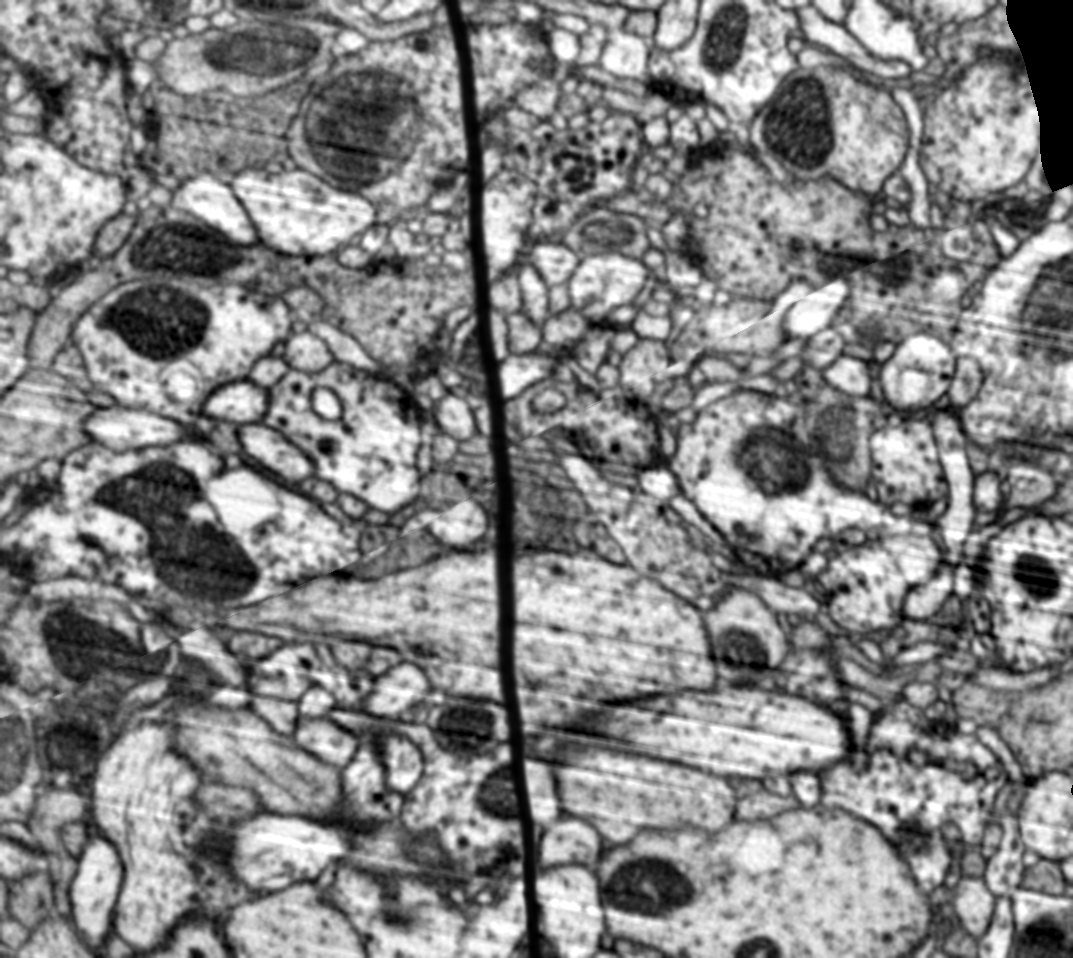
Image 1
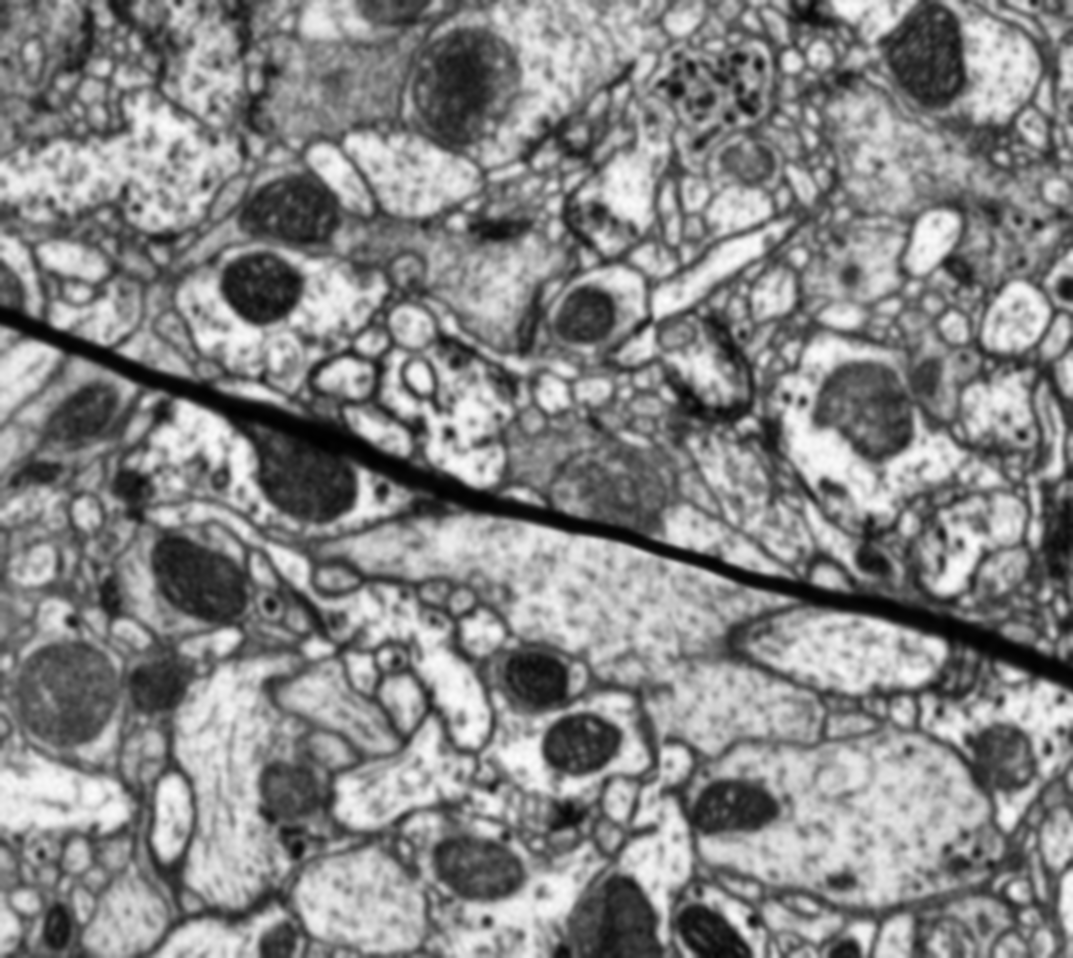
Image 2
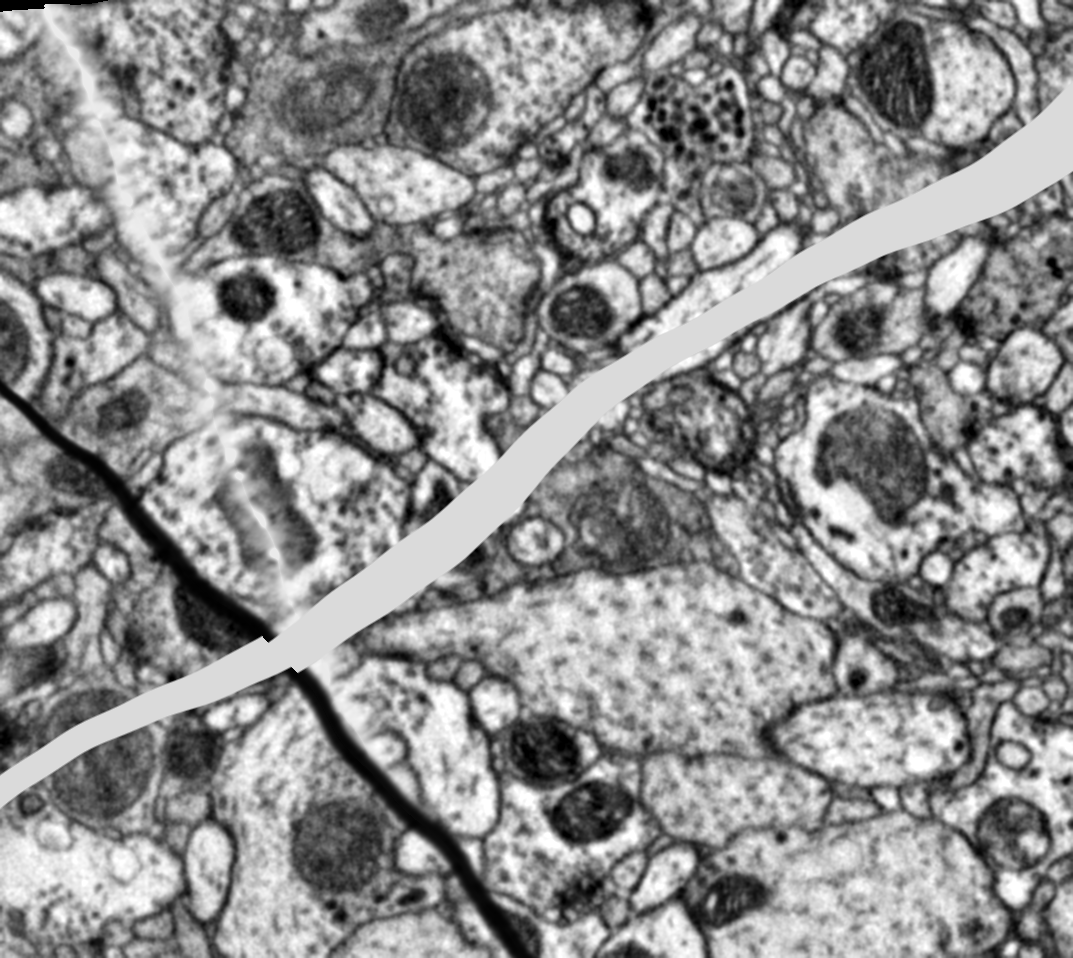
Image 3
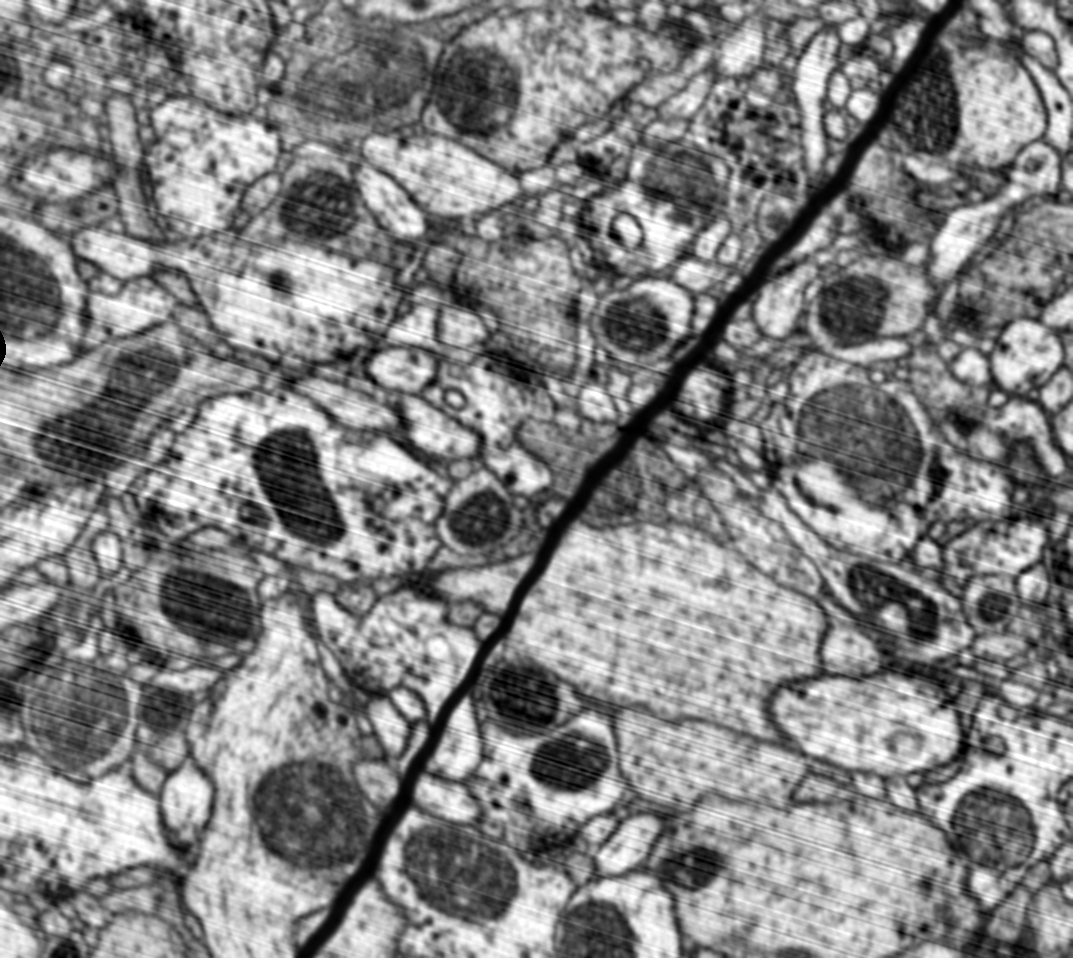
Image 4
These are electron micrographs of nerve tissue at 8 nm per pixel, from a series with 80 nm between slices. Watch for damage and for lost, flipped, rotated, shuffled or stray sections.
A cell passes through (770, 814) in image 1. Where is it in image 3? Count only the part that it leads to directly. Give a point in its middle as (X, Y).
(842, 811)

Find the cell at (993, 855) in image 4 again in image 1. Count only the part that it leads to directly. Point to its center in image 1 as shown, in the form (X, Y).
(911, 804)

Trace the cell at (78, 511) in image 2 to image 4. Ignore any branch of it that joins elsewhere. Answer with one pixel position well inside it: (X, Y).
(109, 547)

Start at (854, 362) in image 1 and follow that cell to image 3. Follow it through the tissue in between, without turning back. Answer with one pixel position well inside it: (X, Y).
(968, 378)

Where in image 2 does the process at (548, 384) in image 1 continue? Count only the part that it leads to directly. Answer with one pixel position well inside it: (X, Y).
(713, 383)

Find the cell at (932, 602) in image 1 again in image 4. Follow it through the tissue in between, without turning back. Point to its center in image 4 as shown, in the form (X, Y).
(990, 601)

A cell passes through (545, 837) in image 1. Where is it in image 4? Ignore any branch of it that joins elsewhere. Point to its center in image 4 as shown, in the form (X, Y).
(629, 850)

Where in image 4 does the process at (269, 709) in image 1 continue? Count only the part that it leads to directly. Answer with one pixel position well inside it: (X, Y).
(394, 728)

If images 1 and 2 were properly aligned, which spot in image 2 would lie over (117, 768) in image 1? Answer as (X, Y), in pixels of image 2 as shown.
(197, 713)

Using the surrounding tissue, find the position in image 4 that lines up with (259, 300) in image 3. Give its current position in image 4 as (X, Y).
(300, 286)

